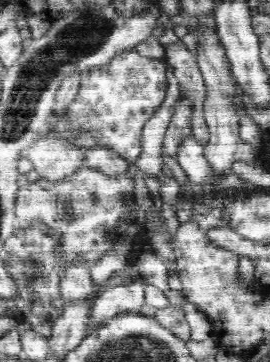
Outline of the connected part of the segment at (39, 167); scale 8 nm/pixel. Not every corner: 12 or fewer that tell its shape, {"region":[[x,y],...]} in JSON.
{"region":[[53,134],[24,156],[39,177],[61,182],[86,166],[85,150]]}

